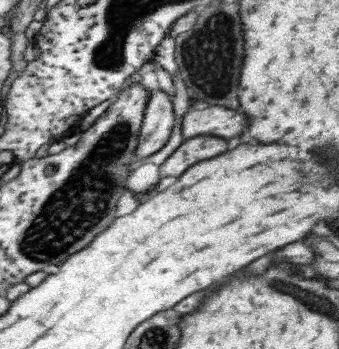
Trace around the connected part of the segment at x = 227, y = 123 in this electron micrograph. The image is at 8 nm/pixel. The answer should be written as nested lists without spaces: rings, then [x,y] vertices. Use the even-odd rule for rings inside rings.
[[[208,107],[193,110],[189,108],[182,116],[182,139],[199,135],[218,135],[218,137],[238,137],[248,123],[248,117],[226,107]]]

